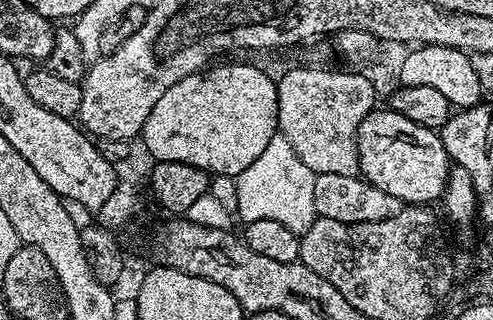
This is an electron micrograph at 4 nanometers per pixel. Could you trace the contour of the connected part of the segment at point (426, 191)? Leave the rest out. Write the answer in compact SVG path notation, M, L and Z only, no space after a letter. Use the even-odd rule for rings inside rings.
M377 107L366 115L366 119L362 119L356 142L360 173L371 185L386 191L386 195L394 195L399 201L410 205L428 205L439 202L443 198L450 172L450 162L446 147L437 130L422 127L414 123L414 119L406 119L406 115L398 115L390 107L384 107L384 109Z

